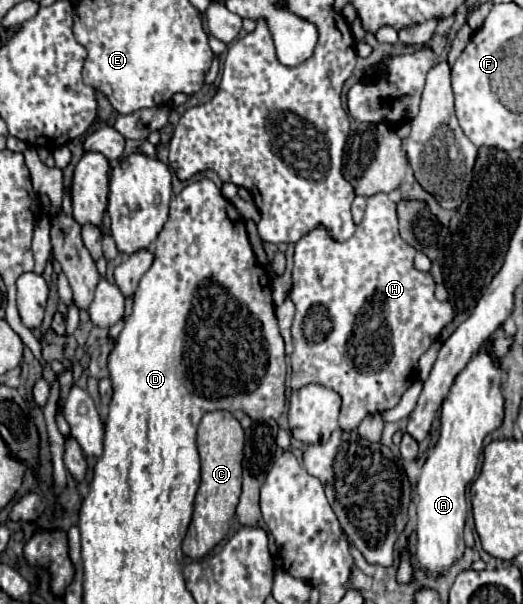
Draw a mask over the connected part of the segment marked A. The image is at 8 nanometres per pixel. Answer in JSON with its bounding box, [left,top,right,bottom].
[416,341,504,577]

